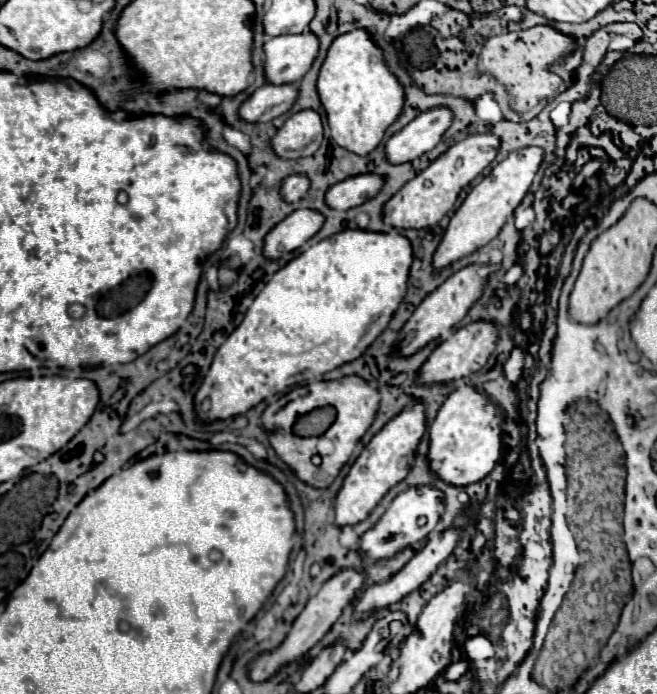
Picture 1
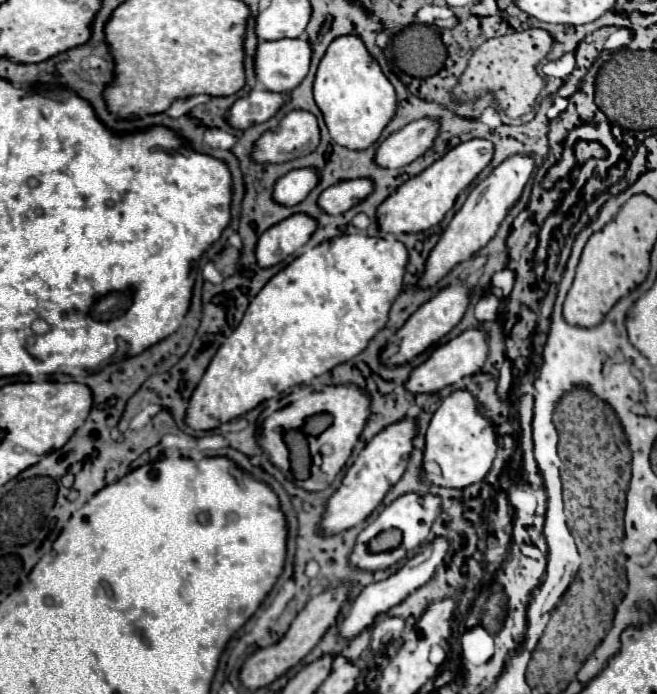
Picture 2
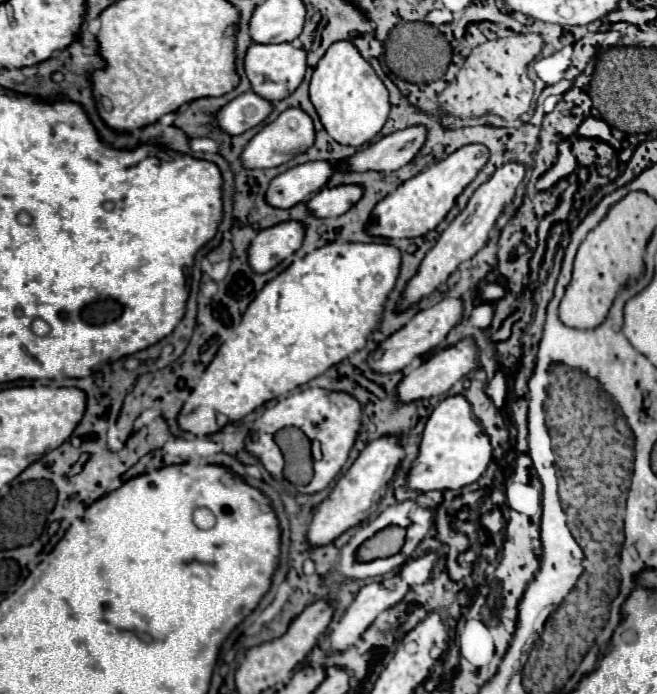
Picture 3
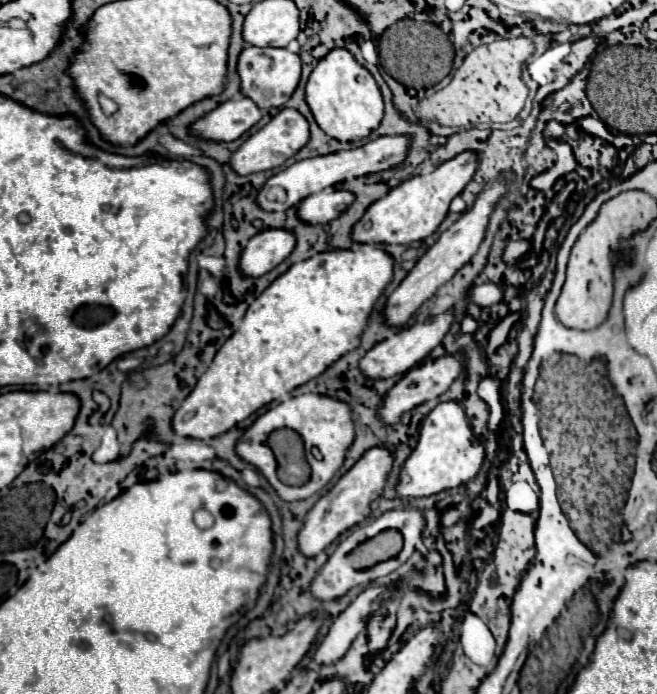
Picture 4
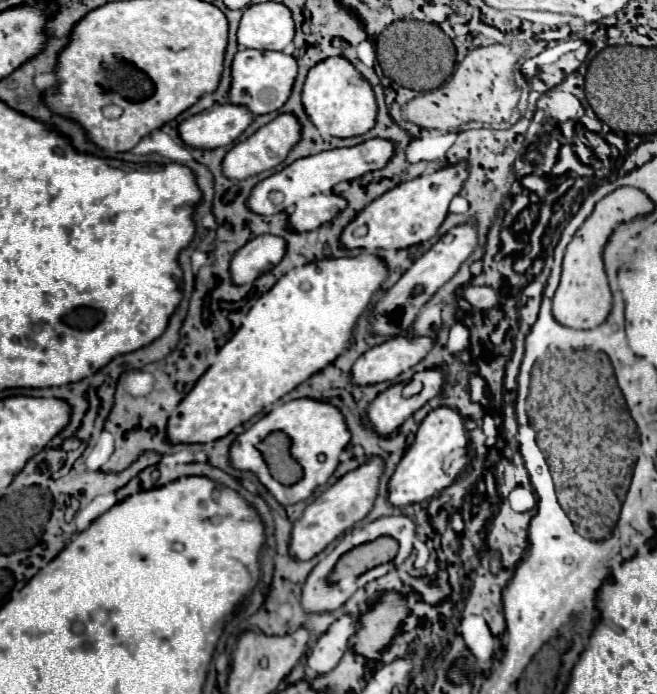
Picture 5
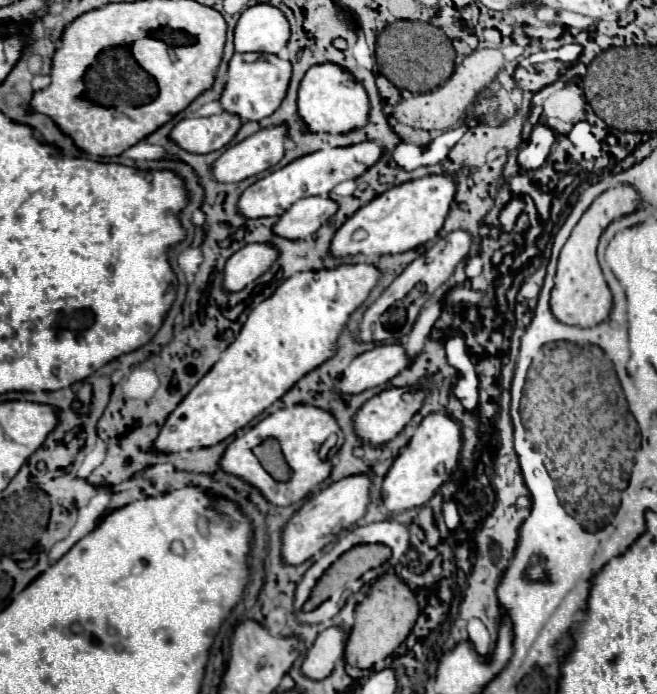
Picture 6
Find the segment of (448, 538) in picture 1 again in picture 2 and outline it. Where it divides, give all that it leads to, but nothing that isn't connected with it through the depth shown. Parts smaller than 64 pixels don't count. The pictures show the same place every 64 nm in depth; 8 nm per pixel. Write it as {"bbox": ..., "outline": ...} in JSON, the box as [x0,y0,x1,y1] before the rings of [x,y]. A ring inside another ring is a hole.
{"bbox":[340,538,450,640],"outline":[[[434,538],[432,542],[426,544],[426,548],[424,548],[420,554],[412,556],[412,558],[404,564],[404,568],[400,568],[396,574],[392,574],[390,578],[386,578],[386,580],[382,580],[382,582],[368,584],[368,586],[358,594],[358,598],[352,602],[352,608],[350,608],[348,616],[344,618],[344,622],[342,622],[342,626],[340,626],[340,636],[346,638],[346,640],[354,638],[354,636],[360,634],[366,626],[370,626],[376,616],[388,612],[392,606],[396,606],[398,602],[402,602],[402,600],[404,600],[408,594],[412,594],[416,588],[420,588],[422,584],[426,584],[426,582],[432,578],[434,570],[444,562],[448,550],[450,550],[448,538]]]}

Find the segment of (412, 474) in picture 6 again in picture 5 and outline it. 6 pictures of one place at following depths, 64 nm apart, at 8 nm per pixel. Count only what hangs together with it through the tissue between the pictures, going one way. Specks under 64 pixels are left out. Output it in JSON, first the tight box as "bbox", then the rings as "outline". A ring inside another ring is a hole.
{"bbox":[388,406,472,506],"outline":[[[438,406],[420,424],[414,444],[406,450],[404,458],[396,466],[396,472],[388,484],[388,500],[394,506],[406,506],[412,502],[424,502],[452,486],[462,474],[468,472],[472,462],[470,438],[464,420],[456,408]]]}

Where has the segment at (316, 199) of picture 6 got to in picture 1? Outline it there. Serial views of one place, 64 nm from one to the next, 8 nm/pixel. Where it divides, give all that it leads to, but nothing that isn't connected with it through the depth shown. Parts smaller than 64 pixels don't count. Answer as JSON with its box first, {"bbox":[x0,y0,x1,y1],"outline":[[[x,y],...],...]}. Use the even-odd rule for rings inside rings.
{"bbox":[326,172,386,210],"outline":[[[374,172],[352,176],[348,180],[334,184],[328,190],[326,204],[330,208],[336,208],[336,210],[356,208],[356,206],[372,200],[382,190],[384,182],[386,182],[386,178],[380,174],[374,174]]]}

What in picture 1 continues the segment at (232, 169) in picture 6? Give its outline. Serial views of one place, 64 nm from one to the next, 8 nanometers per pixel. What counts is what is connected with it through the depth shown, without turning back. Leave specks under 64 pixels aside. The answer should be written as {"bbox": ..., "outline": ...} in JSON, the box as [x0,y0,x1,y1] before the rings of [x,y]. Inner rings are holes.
{"bbox":[272,110,324,158],"outline":[[[300,110],[292,114],[272,138],[272,148],[280,158],[312,156],[324,138],[322,118],[316,110]]]}

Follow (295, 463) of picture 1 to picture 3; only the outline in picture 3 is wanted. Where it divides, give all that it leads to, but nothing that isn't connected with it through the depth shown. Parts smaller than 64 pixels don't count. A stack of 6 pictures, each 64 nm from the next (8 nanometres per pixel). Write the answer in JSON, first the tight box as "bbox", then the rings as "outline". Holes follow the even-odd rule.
{"bbox":[246,386,362,494],"outline":[[[312,386],[312,388],[306,388],[302,392],[296,392],[288,398],[284,398],[284,400],[280,400],[276,404],[276,408],[274,406],[266,408],[262,412],[262,416],[258,416],[254,420],[254,426],[252,426],[250,436],[246,440],[246,450],[256,454],[272,476],[282,478],[284,456],[282,456],[282,450],[278,448],[278,444],[274,440],[274,434],[284,426],[300,428],[310,440],[320,442],[322,460],[314,462],[314,478],[312,478],[310,484],[292,486],[288,490],[292,494],[314,494],[314,492],[324,490],[336,478],[336,474],[342,470],[344,462],[348,460],[350,448],[354,446],[360,424],[362,424],[362,404],[352,394],[332,392],[332,390],[326,390],[326,388],[320,388],[320,386]]]}

